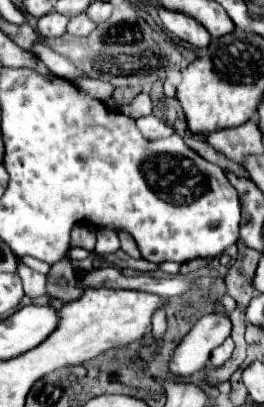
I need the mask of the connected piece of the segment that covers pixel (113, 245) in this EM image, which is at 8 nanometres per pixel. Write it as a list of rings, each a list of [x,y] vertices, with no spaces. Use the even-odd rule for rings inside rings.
[[[97,229],[97,247],[95,253],[97,255],[109,255],[119,251],[119,237],[117,233],[113,233],[111,229]]]

